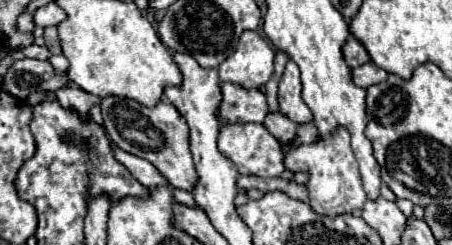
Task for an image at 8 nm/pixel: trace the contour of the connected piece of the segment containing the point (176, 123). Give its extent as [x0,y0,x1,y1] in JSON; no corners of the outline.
[101,95,197,191]

